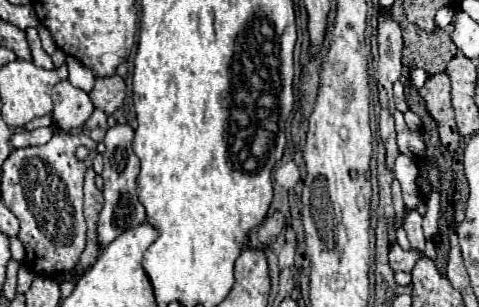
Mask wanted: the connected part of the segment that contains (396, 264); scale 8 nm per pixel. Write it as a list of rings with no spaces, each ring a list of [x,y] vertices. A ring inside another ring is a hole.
[[[398,244],[392,246],[390,250],[390,266],[394,272],[412,272],[416,260],[420,260],[424,254],[420,250],[410,250],[410,252],[404,252]]]

